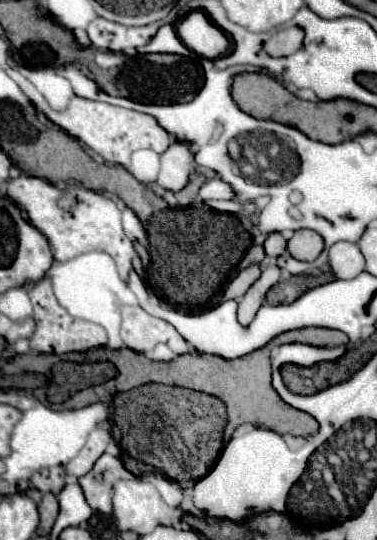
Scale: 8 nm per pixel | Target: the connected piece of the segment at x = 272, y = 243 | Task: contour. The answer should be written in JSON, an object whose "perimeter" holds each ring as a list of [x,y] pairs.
{"perimeter":[[[273,232],[273,234],[269,234],[269,236],[267,236],[267,240],[265,240],[263,248],[265,248],[267,256],[275,256],[275,258],[277,258],[277,256],[281,256],[281,254],[287,250],[287,240],[285,240],[285,236],[283,236],[283,234]]]}

